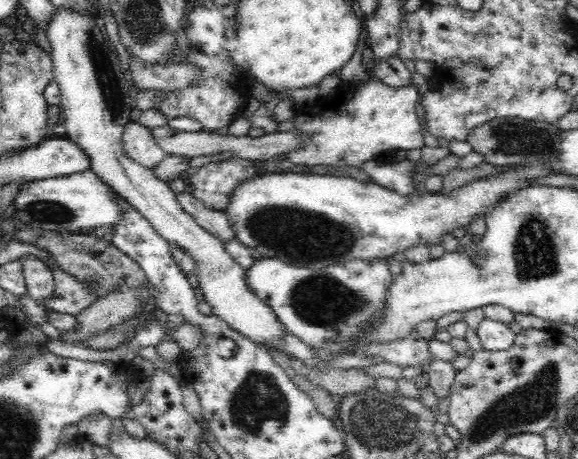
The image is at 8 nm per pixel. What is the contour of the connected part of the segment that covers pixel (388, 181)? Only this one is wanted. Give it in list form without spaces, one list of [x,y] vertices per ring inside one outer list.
[[[403,160],[403,163],[375,163],[366,161],[363,164],[363,171],[373,179],[373,182],[381,187],[393,190],[401,196],[408,196],[413,193],[413,179],[409,177],[409,169],[415,165],[409,163],[409,160]]]

